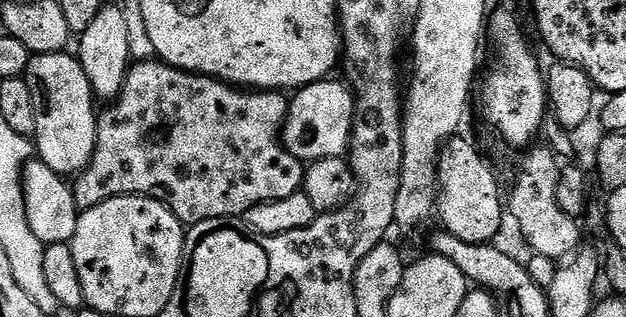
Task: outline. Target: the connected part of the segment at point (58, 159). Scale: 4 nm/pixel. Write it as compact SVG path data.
M71 52L37 53L26 67L23 78L34 99L36 135L34 149L38 159L65 179L75 178L88 166L96 146L97 98L82 71L79 60Z

